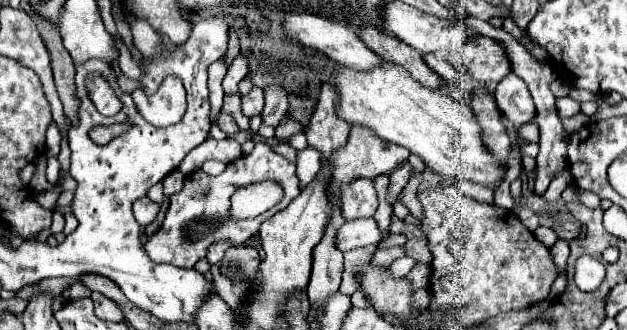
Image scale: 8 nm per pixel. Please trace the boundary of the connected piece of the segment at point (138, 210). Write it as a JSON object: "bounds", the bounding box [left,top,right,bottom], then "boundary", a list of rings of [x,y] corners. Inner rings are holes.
{"bounds":[133,196,159,226],"boundary":[[[147,196],[145,198],[141,198],[141,200],[137,200],[135,204],[133,204],[133,214],[135,214],[135,220],[139,222],[139,226],[147,226],[147,224],[151,224],[153,222],[153,218],[157,216],[157,212],[159,212],[159,204],[155,204],[155,202],[151,202]]]}

